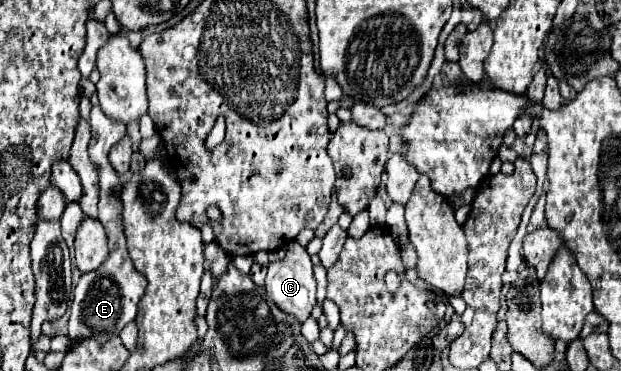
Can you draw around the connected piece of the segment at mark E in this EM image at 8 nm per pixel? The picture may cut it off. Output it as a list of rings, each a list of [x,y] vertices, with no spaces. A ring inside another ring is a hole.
[[[99,106],[91,110],[89,124],[91,124],[91,134],[93,134],[89,142],[89,158],[93,166],[97,168],[97,176],[99,176],[99,222],[103,224],[107,232],[109,256],[105,264],[101,264],[101,268],[89,274],[83,274],[77,282],[73,302],[71,302],[71,316],[69,316],[69,338],[73,342],[79,342],[83,338],[95,338],[95,340],[105,342],[111,336],[117,336],[129,322],[135,320],[137,302],[145,294],[145,284],[147,284],[145,276],[141,276],[137,270],[131,272],[131,258],[127,252],[127,240],[121,226],[121,196],[119,194],[121,194],[123,184],[107,160],[111,146],[117,144],[121,136],[127,134],[127,130],[123,124],[109,120],[101,112]]]

